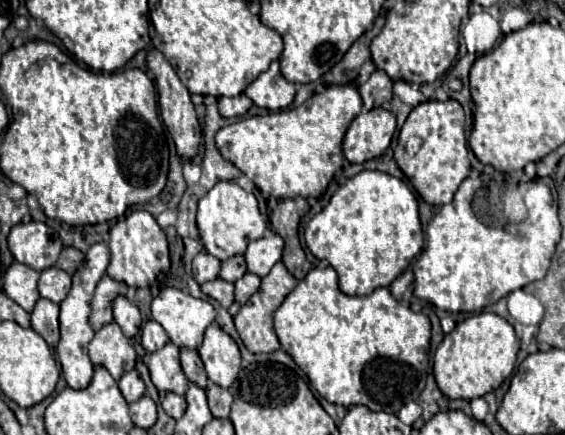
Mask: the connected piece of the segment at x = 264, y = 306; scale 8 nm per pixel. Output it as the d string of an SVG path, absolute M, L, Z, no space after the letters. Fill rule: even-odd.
M278 263L274 265L274 269L262 277L262 285L260 289L248 299L248 303L238 311L238 315L234 317L234 323L236 323L236 331L242 339L242 343L246 345L246 349L250 353L274 353L276 349L280 349L280 343L278 343L278 337L274 333L274 327L272 327L272 315L274 311L282 305L282 301L286 299L286 295L296 287L296 279L286 271L284 263Z

